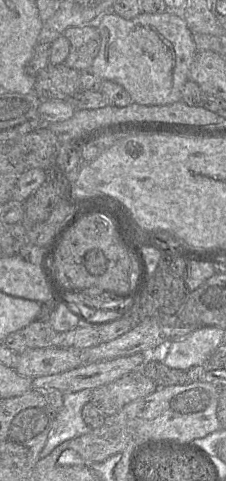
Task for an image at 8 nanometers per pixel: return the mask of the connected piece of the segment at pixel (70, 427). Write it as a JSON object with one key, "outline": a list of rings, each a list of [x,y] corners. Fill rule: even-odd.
{"outline":[[[91,389],[64,393],[63,407],[56,413],[49,437],[40,453],[40,459],[49,455],[61,443],[93,430],[82,418],[82,409],[90,402],[91,394]]]}

